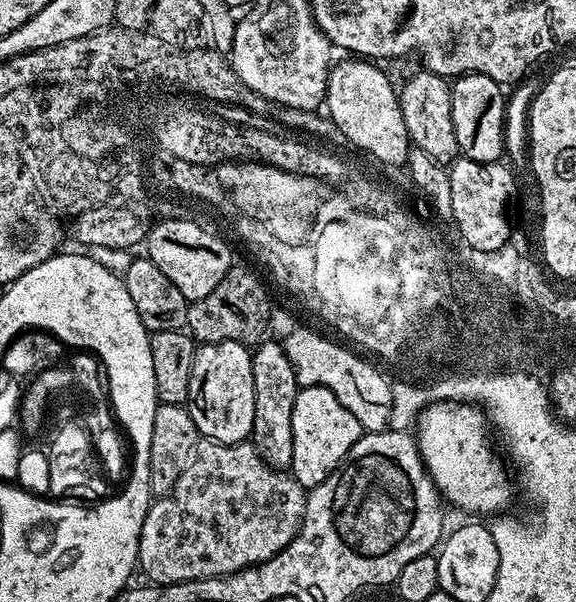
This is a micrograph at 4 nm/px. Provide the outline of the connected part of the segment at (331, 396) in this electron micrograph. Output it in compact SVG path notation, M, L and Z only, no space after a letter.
M302 388L296 398L296 406L292 406L292 462L289 471L304 489L311 489L322 484L345 461L348 450L364 435L360 421L345 408L336 398L336 394L327 388Z

